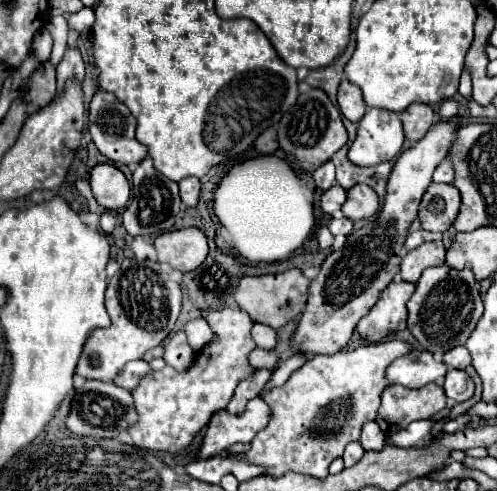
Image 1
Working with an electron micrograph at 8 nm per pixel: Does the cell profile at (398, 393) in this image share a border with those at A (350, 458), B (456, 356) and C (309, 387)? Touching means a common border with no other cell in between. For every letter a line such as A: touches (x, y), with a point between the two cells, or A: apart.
A: apart
B: apart
C: touches (380, 402)

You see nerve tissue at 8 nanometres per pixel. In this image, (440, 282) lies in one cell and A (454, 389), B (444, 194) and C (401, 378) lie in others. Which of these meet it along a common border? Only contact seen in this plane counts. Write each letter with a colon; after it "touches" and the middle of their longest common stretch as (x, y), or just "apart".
A: apart
B: apart
C: touches (426, 349)

